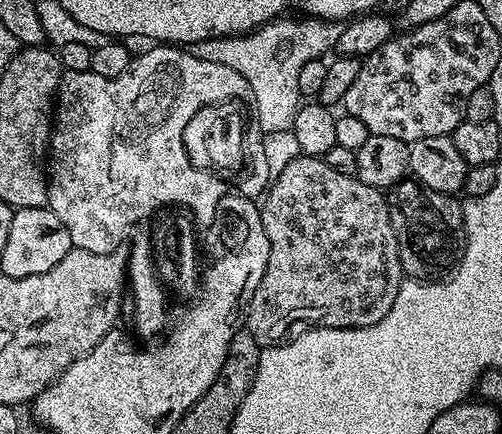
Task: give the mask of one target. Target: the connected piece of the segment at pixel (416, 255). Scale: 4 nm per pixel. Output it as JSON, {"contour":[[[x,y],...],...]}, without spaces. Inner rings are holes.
{"contour":[[[414,178],[400,180],[386,189],[385,195],[389,218],[393,222],[393,234],[397,238],[401,254],[404,277],[415,282],[427,282],[432,278],[442,277],[463,255],[467,231],[463,221],[462,203],[455,196],[429,190]]]}

